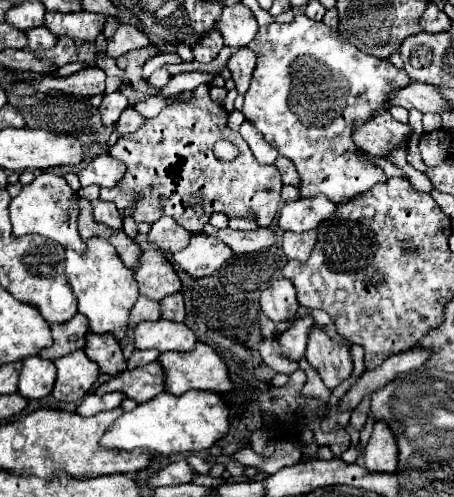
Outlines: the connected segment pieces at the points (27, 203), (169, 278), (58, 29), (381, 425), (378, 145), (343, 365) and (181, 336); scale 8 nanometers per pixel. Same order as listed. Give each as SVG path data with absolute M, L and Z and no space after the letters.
M38 174L36 180L22 188L22 192L12 198L10 202L10 220L14 226L16 236L24 234L40 234L48 240L54 240L66 248L76 248L76 252L82 252L86 248L84 240L78 234L76 228L76 216L78 216L78 204L74 200L74 190L64 182L64 178L56 174Z
M158 250L142 252L140 266L134 268L132 272L140 286L140 294L150 300L162 300L164 296L180 290L180 280L172 264Z
M46 12L44 26L54 36L70 36L76 44L92 42L96 40L98 32L104 28L106 16L94 14L94 12Z
M378 420L374 424L372 436L366 444L362 458L364 458L364 468L368 468L370 472L386 472L386 474L396 472L398 448L392 430L388 428L386 422Z
M374 112L362 124L354 124L352 140L360 150L366 150L372 156L386 156L386 152L402 142L410 134L408 124L392 120L390 112Z
M314 324L308 334L306 360L320 374L330 390L352 374L350 346L346 342L336 342L328 338L318 324Z
M156 320L156 322L140 322L134 326L134 348L148 350L156 348L158 352L186 352L196 344L196 336L190 328L180 322Z

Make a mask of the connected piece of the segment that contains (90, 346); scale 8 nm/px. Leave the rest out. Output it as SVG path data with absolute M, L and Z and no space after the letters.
M88 332L84 352L106 374L118 374L118 372L126 370L126 360L122 356L118 340L112 334L94 334L94 332Z

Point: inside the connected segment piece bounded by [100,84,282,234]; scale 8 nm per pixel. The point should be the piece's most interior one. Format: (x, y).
(170, 170)

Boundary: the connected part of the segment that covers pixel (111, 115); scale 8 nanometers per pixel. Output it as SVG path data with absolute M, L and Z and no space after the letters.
M116 90L116 92L110 92L110 94L104 94L104 100L99 106L100 116L102 116L102 122L108 126L108 124L116 124L120 114L128 108L128 98Z

